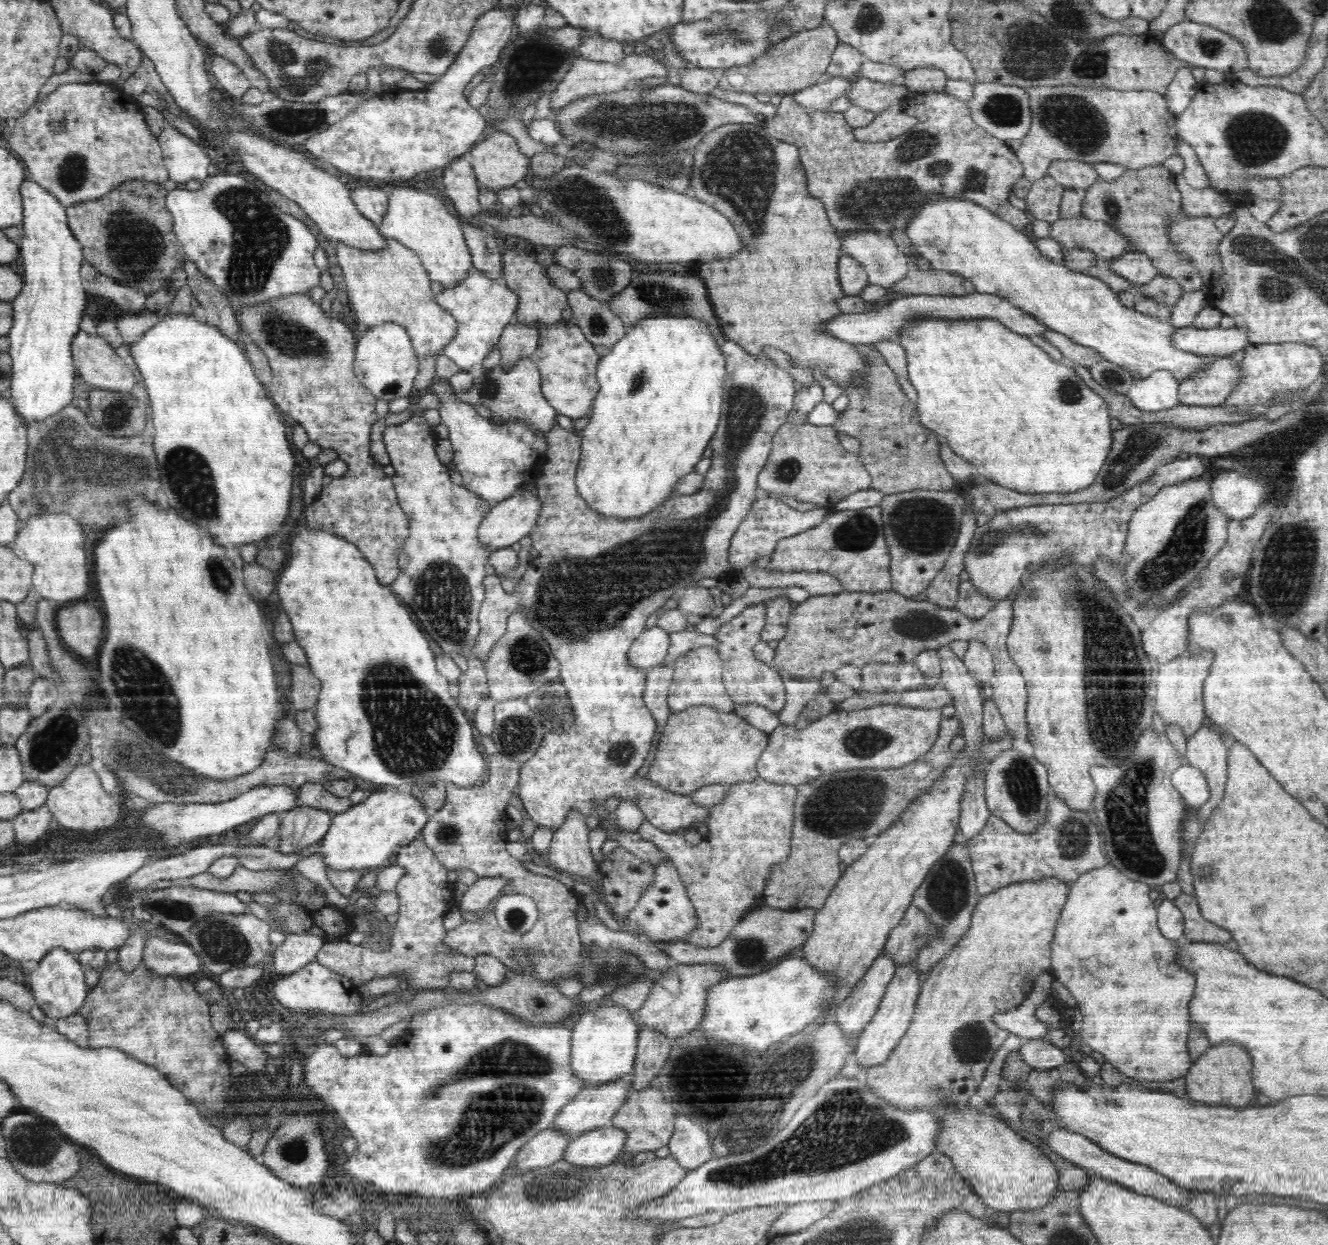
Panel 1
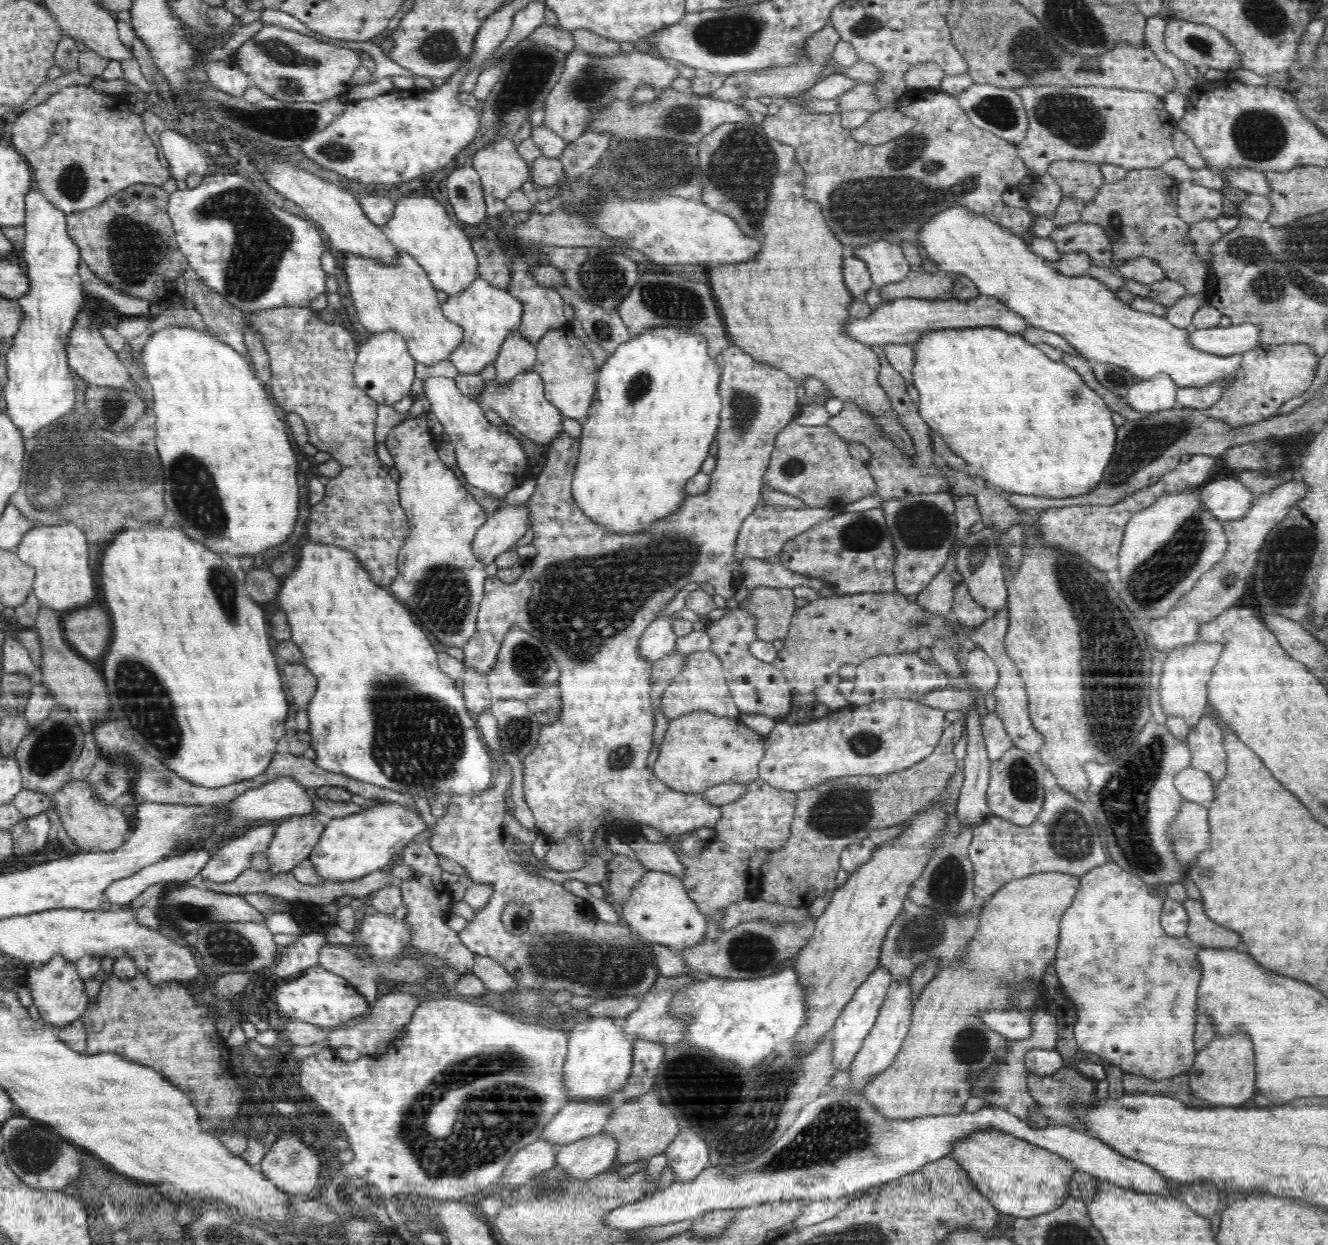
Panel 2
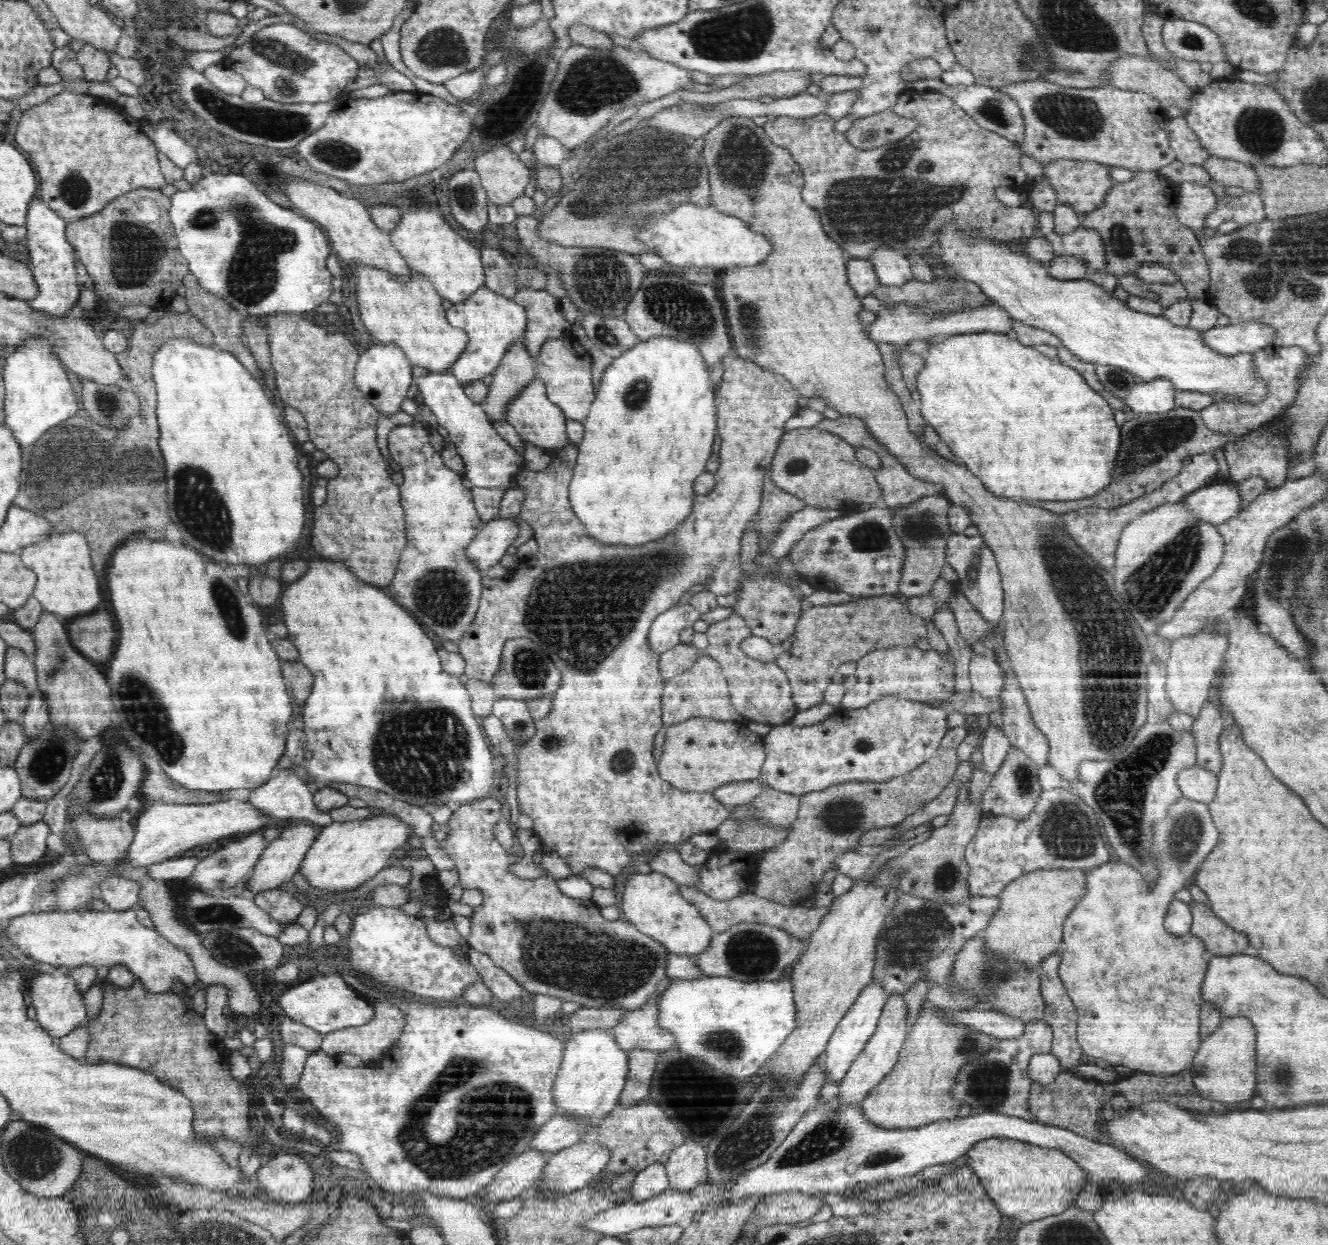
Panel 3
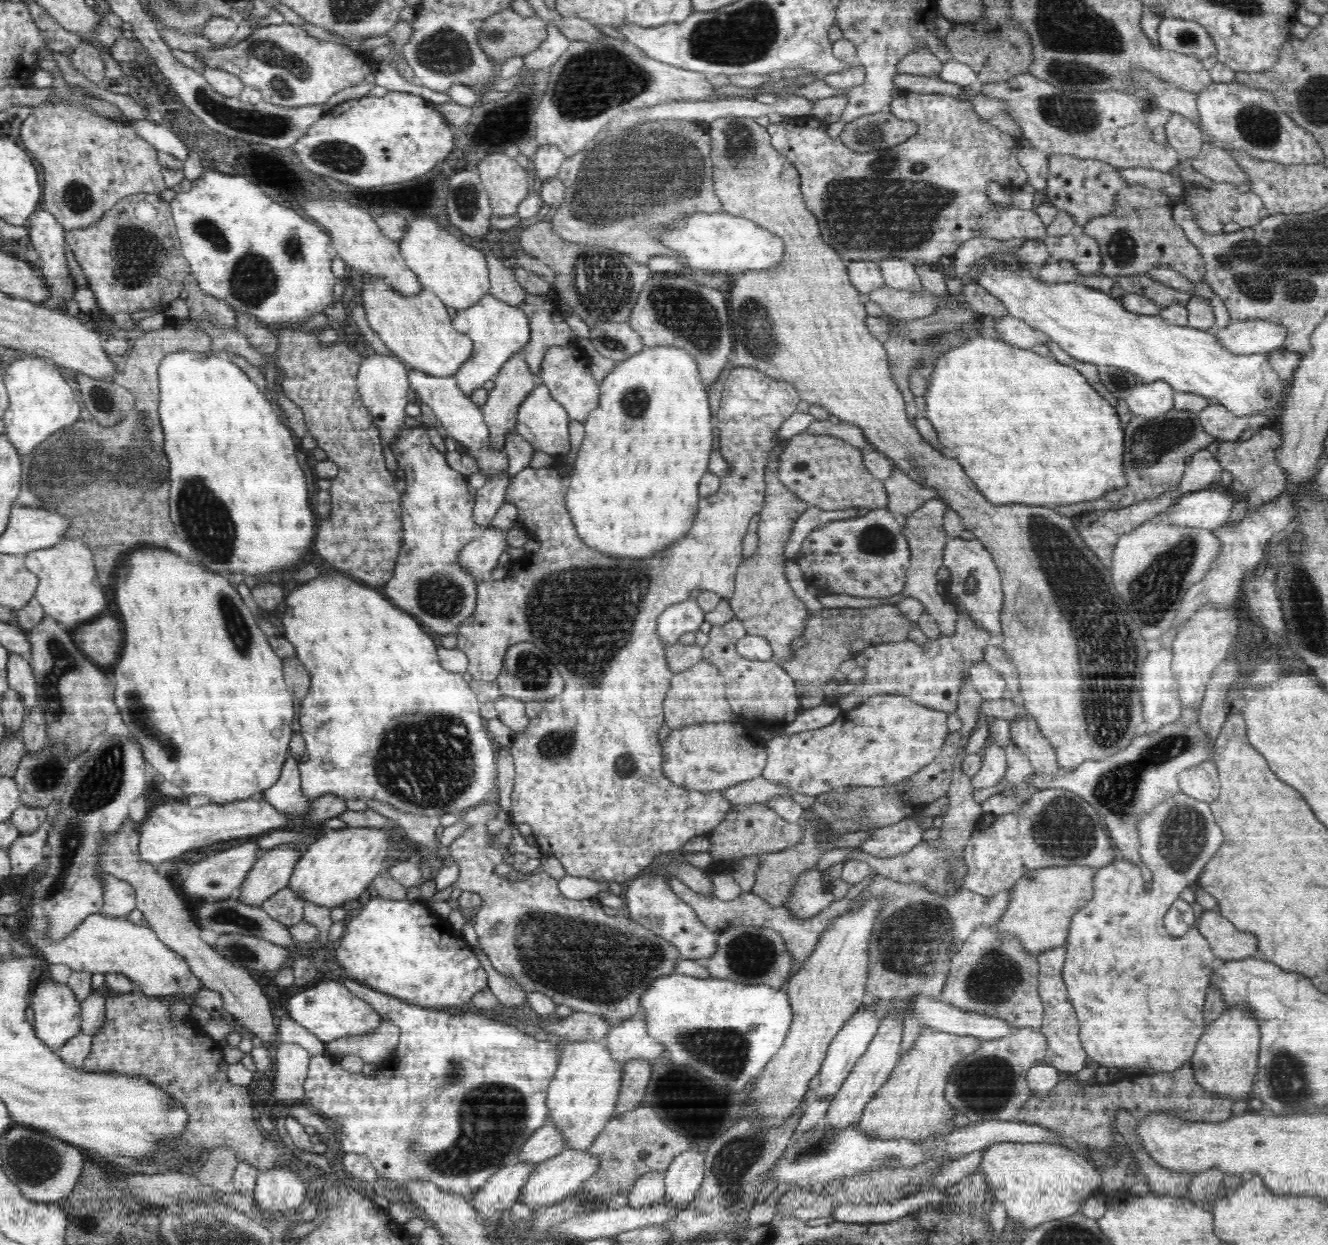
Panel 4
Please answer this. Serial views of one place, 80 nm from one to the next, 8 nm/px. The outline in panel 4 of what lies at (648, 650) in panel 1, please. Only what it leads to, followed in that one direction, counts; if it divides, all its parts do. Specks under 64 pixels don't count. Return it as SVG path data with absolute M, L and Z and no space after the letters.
M692 598L669 606L659 616L659 638L668 647L675 645L684 634L700 631L699 626L705 621L705 614Z

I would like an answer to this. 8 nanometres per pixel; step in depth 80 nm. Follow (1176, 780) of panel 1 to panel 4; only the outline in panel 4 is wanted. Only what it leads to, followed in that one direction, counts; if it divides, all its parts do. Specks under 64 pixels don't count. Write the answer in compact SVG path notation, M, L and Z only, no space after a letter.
M1208 760L1179 772L1177 782L1184 794L1209 803L1218 798L1221 789L1217 766Z

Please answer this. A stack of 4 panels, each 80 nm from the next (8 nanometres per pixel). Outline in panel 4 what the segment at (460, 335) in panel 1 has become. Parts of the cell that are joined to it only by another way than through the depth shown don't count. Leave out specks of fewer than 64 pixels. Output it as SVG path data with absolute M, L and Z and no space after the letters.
M491 293L484 296L476 305L457 311L451 319L451 325L458 332L470 337L473 342L474 354L463 368L455 374L457 386L466 398L471 398L478 389L483 389L488 380L494 380L511 358L522 353L531 340L531 326L528 315L520 307L510 306Z

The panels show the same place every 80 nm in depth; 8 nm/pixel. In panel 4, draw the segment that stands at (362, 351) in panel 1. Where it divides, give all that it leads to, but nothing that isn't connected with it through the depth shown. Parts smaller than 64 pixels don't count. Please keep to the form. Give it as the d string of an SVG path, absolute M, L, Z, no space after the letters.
M372 354L363 358L359 368L359 376L356 385L362 403L373 418L374 427L378 431L377 436L382 436L384 444L390 444L394 436L400 434L400 438L407 430L405 419L407 417L408 390L409 385L408 368L405 368L403 360L398 356L384 356L384 354Z

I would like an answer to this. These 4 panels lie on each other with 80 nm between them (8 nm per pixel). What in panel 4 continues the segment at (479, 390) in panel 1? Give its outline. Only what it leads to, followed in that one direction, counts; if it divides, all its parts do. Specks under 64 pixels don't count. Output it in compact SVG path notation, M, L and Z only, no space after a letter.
M542 383L531 390L528 398L520 403L516 414L516 433L532 443L536 450L547 452L551 456L562 455L570 450L570 418L565 408L551 398L548 388Z

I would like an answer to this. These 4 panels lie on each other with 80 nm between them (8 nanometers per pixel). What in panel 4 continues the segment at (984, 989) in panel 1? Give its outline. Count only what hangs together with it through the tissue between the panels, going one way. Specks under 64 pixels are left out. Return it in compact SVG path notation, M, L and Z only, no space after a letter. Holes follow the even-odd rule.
M1086 866L1049 867L1024 874L1011 890L1011 906L994 929L1018 937L1026 951L1038 956L1042 951L1064 946L1071 918L1095 897L1094 878L1099 870ZM926 1025L921 1026L921 1031L912 1048L899 1058L891 1076L867 1104L867 1108L858 1122L861 1134L869 1140L907 1140L911 1144L924 1144L926 1140L930 1140L934 1136L947 1136L955 1127L955 1115L950 1109L948 1101L945 1100L945 1079L948 1078L949 1071L956 1066L956 1062L960 1062L961 1058L972 1054L982 1041L978 1037L941 1033Z

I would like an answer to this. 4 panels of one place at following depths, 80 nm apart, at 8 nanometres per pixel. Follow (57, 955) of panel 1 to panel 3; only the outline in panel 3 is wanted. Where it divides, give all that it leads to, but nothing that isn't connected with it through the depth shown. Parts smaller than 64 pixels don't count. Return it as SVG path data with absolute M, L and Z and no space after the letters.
M56 970L52 974L35 973L30 980L30 992L32 1006L36 1009L36 1020L40 1023L40 1028L48 1033L50 1037L58 1040L61 1036L66 1036L78 1025L84 1025L88 1020L86 1016L86 1005L83 994L78 991L78 985L69 974L62 970Z

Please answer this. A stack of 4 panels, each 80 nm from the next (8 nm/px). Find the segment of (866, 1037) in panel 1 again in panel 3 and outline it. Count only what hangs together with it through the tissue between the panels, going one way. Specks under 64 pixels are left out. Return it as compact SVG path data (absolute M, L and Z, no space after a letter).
M892 993L888 996L874 1034L872 1034L870 1040L865 1044L864 1050L856 1057L846 1076L840 1082L836 1110L843 1109L844 1106L860 1105L860 1102L870 1094L871 1090L896 1066L908 1034L907 1016L908 1009L906 1009L906 1001L904 1001L903 995Z

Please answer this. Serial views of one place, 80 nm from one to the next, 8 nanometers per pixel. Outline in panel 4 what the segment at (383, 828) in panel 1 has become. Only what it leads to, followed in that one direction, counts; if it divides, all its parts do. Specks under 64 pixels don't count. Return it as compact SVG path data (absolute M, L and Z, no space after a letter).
M378 827L330 830L305 848L293 868L288 887L304 902L325 908L355 906L371 889L374 878L384 870L384 860L392 853L391 842L391 832Z

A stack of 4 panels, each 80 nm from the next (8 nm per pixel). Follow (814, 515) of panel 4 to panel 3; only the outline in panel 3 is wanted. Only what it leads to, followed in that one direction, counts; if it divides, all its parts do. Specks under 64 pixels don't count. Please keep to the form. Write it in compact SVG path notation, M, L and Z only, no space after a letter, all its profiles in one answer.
M806 505L783 522L782 529L779 530L775 540L771 542L766 554L778 559L786 556L794 549L804 534L822 525L823 522L842 516L841 512L842 509L819 509Z

